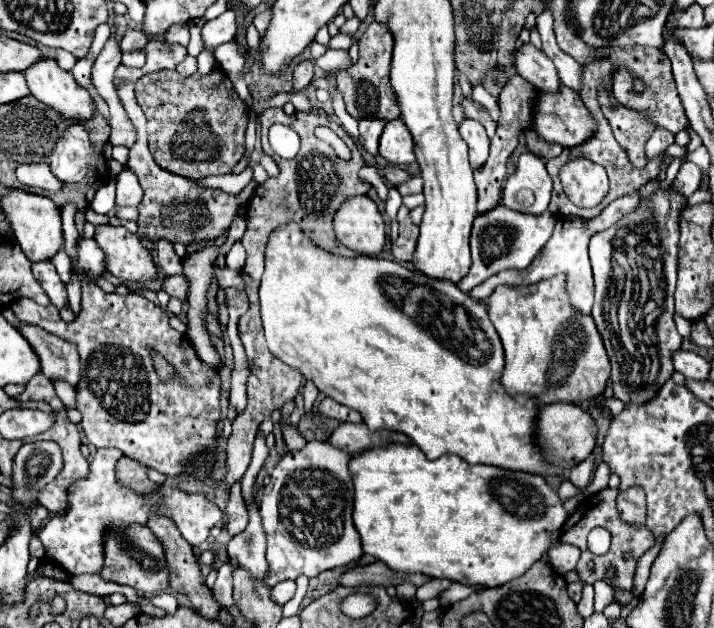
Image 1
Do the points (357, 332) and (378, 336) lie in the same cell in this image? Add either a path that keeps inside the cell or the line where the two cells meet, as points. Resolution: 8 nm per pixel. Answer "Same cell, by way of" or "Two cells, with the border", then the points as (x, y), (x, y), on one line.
Same cell, by way of (367, 335)

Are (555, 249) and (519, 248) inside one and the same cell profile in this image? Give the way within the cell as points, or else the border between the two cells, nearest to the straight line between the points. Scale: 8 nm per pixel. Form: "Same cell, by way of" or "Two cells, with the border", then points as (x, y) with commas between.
Two cells, with the border (503, 271), (521, 271), (529, 268), (530, 264), (537, 259), (542, 248), (545, 247), (546, 242), (552, 237), (557, 222)

